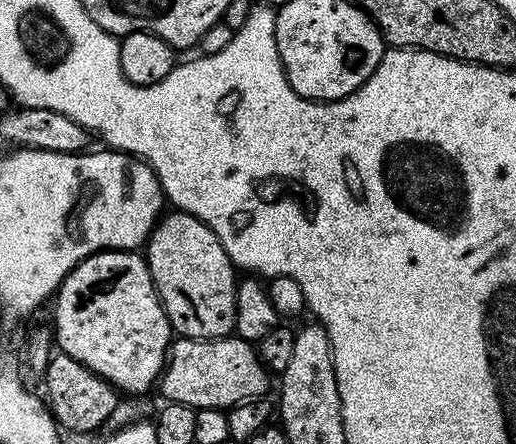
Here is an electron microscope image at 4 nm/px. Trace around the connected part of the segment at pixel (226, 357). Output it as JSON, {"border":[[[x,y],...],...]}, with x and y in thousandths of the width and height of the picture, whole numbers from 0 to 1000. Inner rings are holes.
{"border":[[[450,752],[432,757],[426,766],[364,766],[347,761],[333,773],[322,820],[316,822],[316,842],[304,858],[304,883],[318,894],[318,903],[333,910],[357,910],[380,923],[393,919],[422,919],[438,923],[459,914],[477,901],[506,901],[519,890],[527,849],[502,811],[500,791],[488,768],[467,766]]]}

